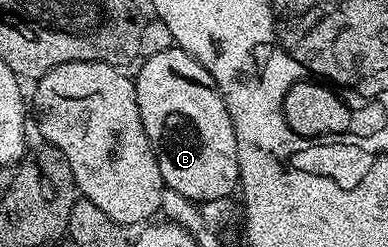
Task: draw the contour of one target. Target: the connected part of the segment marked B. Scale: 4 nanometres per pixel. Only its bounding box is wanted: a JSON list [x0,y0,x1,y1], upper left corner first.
[133,45,240,203]

